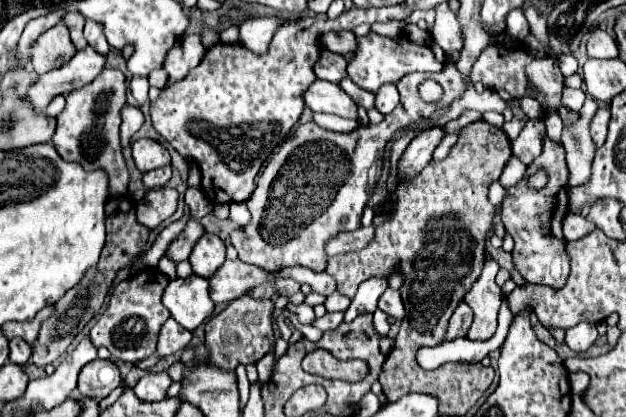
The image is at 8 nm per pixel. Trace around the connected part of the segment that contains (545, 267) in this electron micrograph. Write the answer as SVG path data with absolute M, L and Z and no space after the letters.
M542 139L542 153L528 165L528 173L536 171L536 167L546 167L550 181L542 191L530 191L524 183L506 189L506 197L500 205L502 221L506 231L512 235L516 247L512 251L512 263L516 271L530 283L550 285L552 289L562 289L570 275L570 257L566 253L566 239L562 235L562 221L568 213L568 193L566 179L568 167L564 161L564 147L548 139Z

